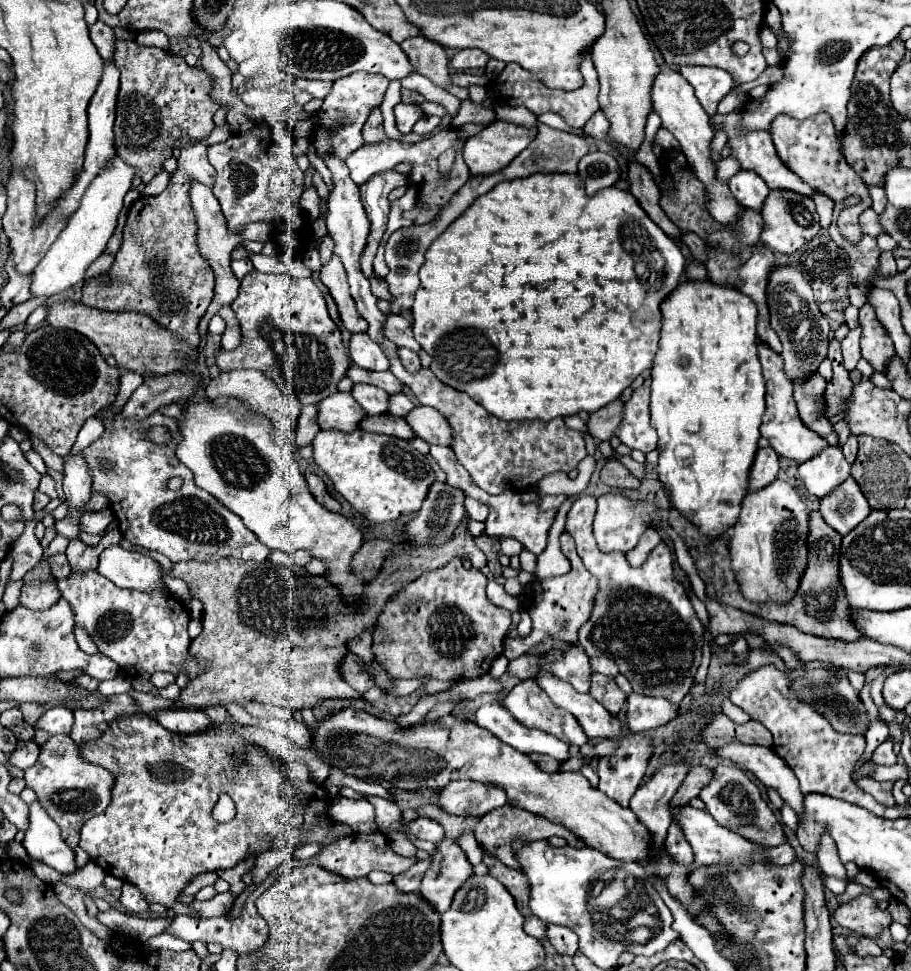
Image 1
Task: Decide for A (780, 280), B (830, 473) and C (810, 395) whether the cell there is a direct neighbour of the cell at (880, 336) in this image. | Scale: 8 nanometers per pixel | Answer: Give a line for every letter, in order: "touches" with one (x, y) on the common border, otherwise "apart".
A: apart
B: apart
C: apart

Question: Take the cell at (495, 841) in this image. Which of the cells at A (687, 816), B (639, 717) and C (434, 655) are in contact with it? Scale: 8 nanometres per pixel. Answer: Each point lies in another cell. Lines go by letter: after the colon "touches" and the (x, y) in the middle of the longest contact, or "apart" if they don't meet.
A: apart
B: apart
C: apart

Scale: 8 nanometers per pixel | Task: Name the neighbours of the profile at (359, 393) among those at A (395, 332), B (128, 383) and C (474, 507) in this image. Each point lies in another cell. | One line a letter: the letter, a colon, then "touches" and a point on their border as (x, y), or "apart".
A: apart
B: apart
C: apart

